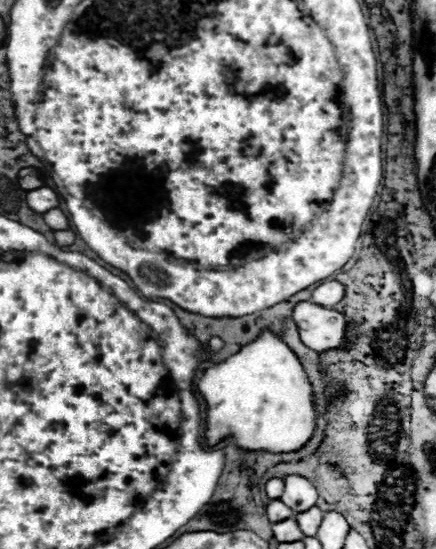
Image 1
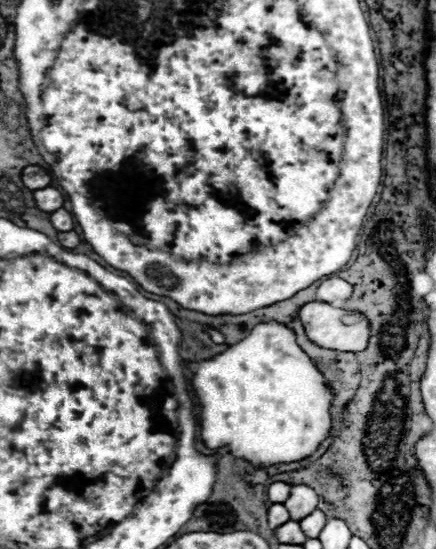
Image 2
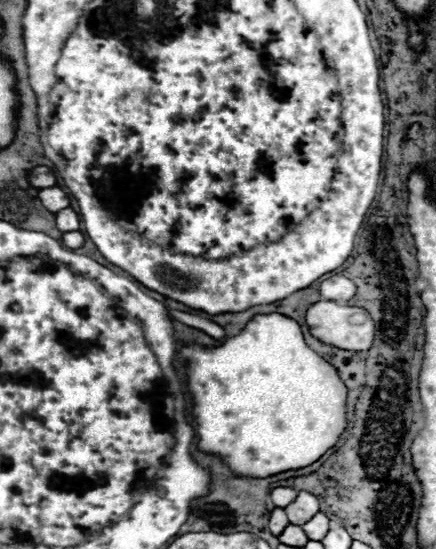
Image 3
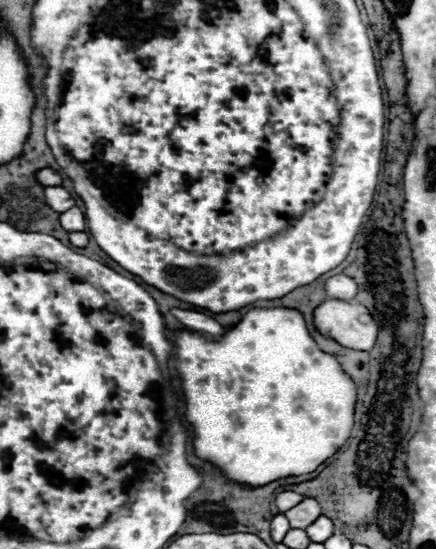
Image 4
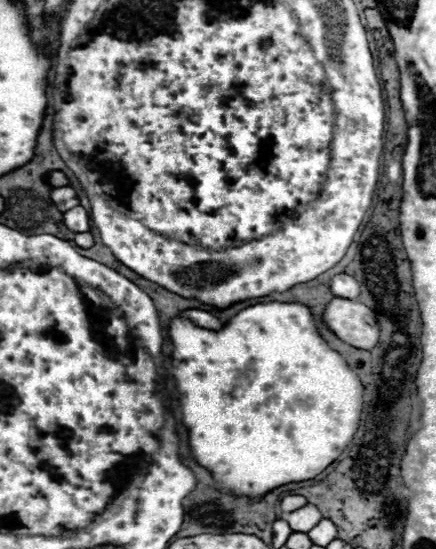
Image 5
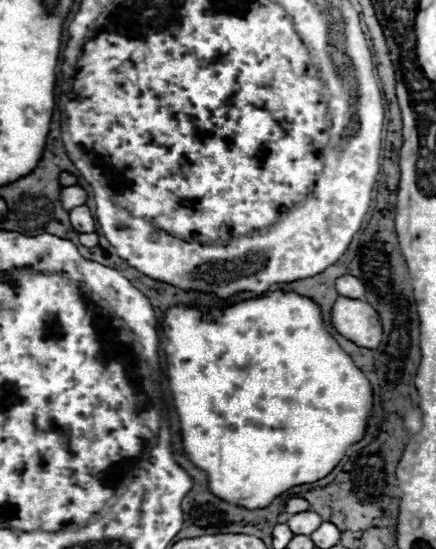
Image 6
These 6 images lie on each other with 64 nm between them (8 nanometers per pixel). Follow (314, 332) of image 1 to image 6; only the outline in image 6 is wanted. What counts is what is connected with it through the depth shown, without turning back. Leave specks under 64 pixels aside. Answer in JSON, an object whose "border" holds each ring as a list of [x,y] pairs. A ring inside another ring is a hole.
{"border":[[[340,296],[332,306],[332,326],[356,346],[376,348],[380,344],[380,320],[376,310],[366,302]]]}

